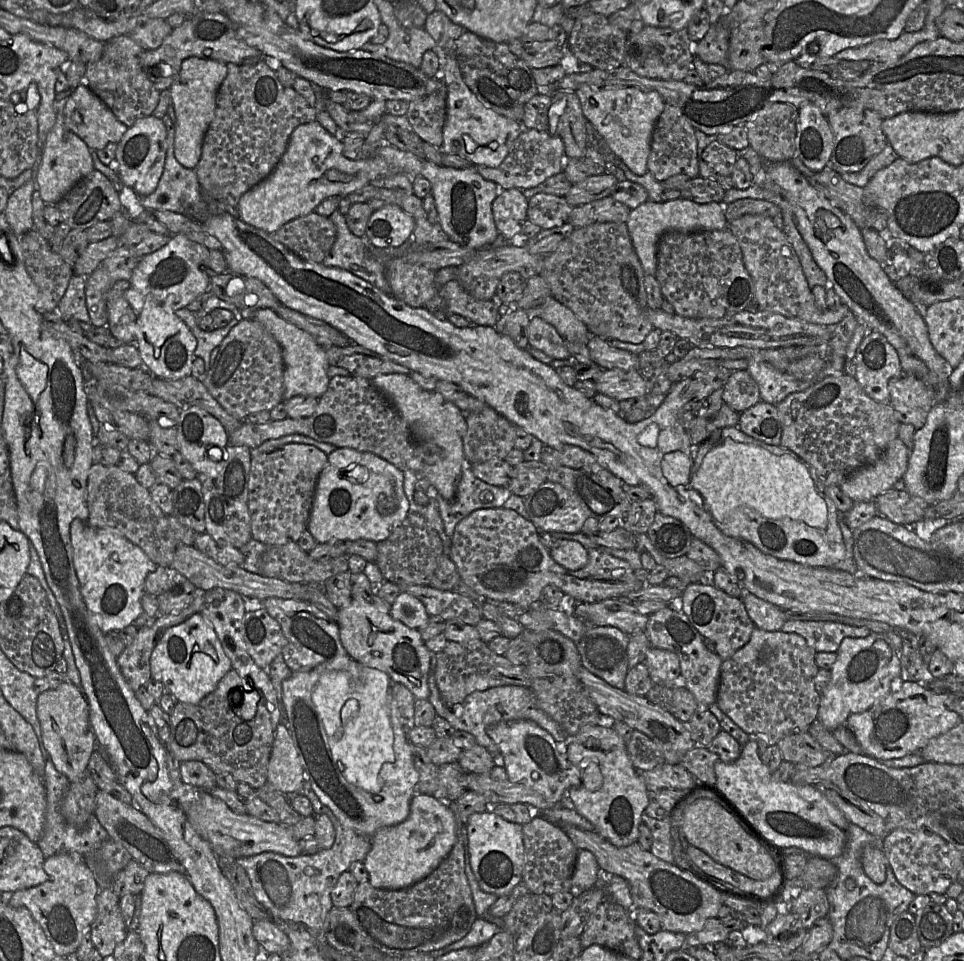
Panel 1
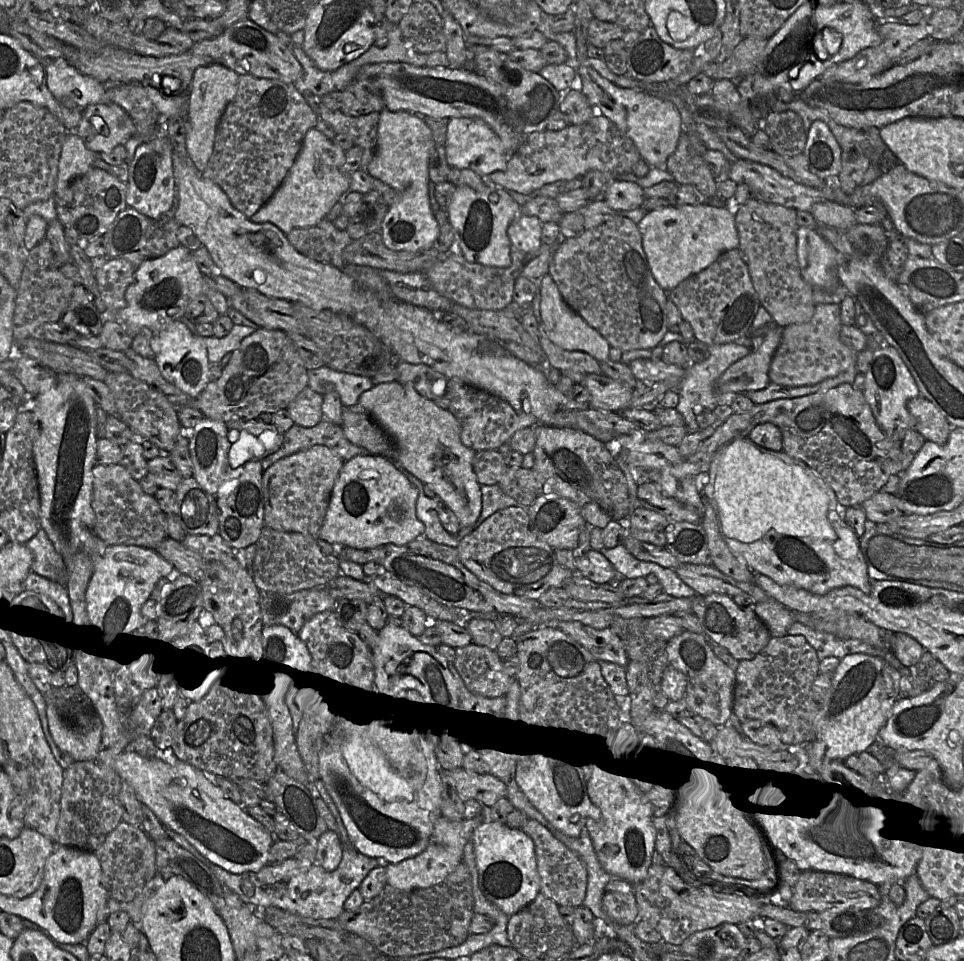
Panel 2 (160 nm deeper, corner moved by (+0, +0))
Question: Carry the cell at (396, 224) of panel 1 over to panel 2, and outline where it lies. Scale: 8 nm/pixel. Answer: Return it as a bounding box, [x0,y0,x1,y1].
[366,107,439,253]

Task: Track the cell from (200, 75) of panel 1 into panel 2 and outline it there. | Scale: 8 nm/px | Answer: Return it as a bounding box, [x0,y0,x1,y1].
[186,64,239,172]

